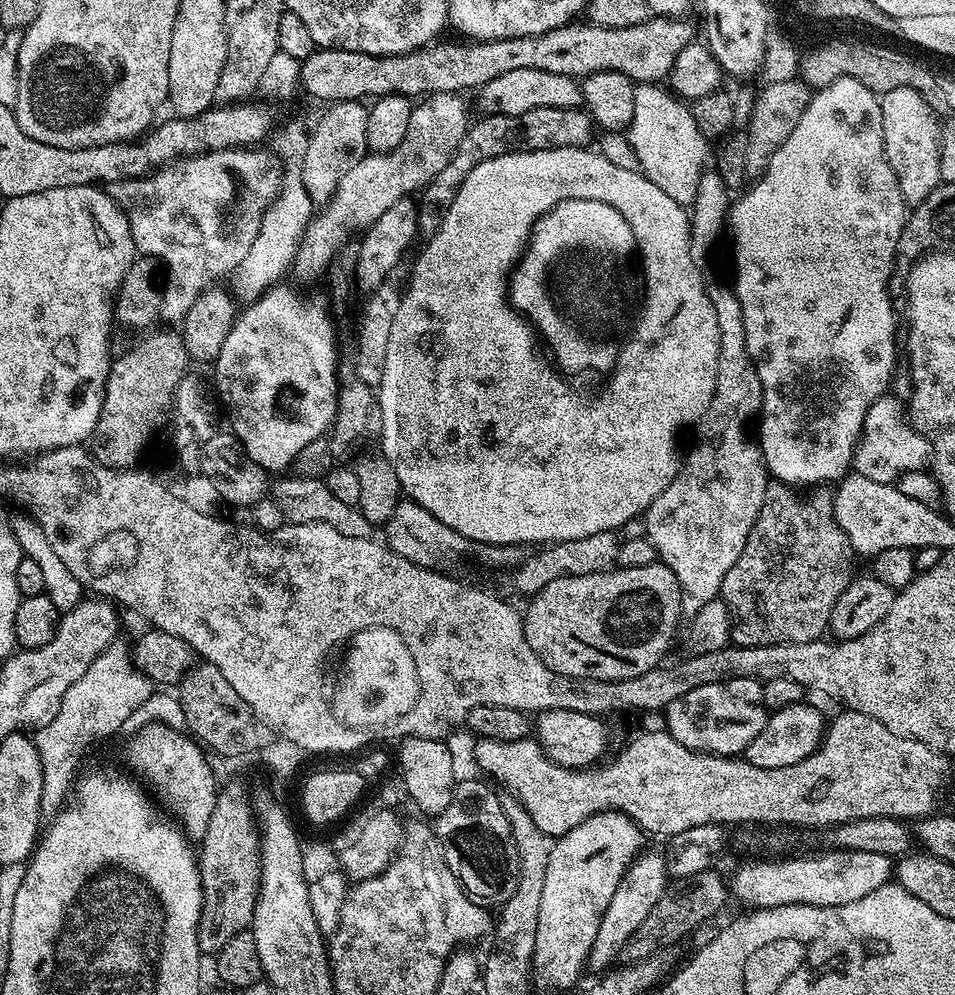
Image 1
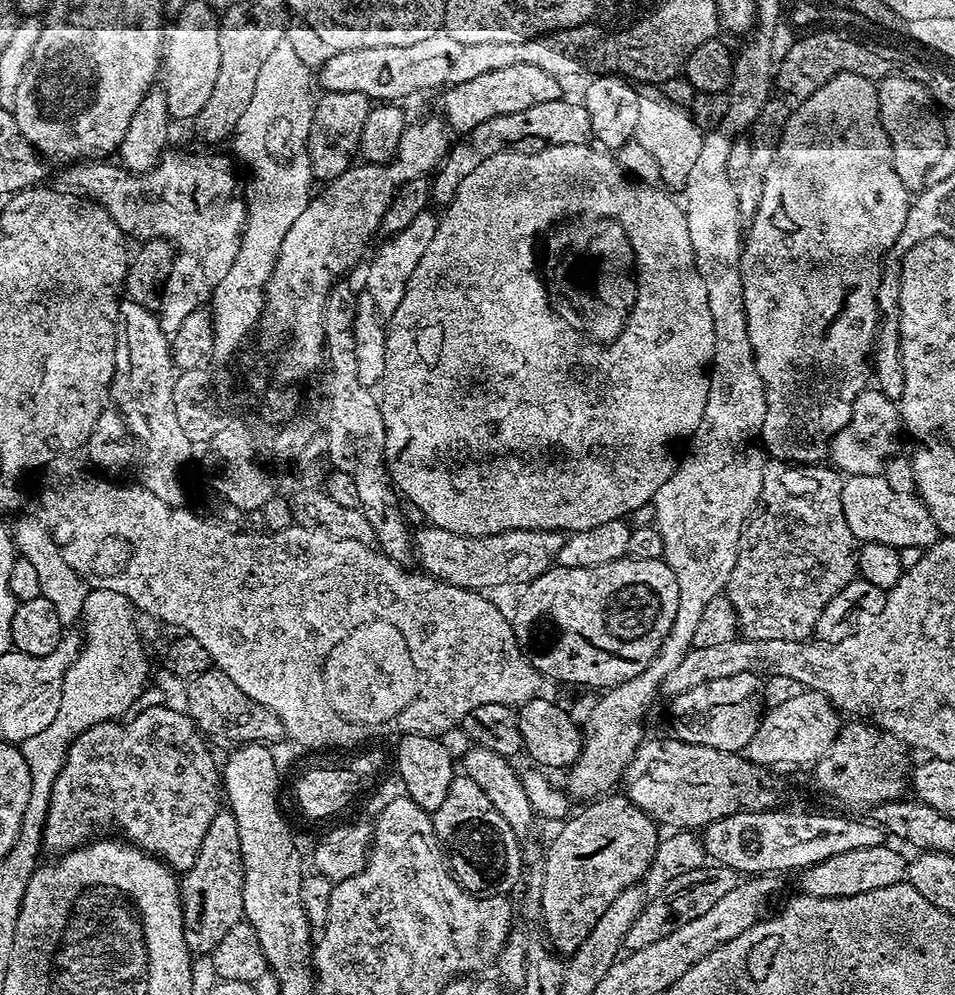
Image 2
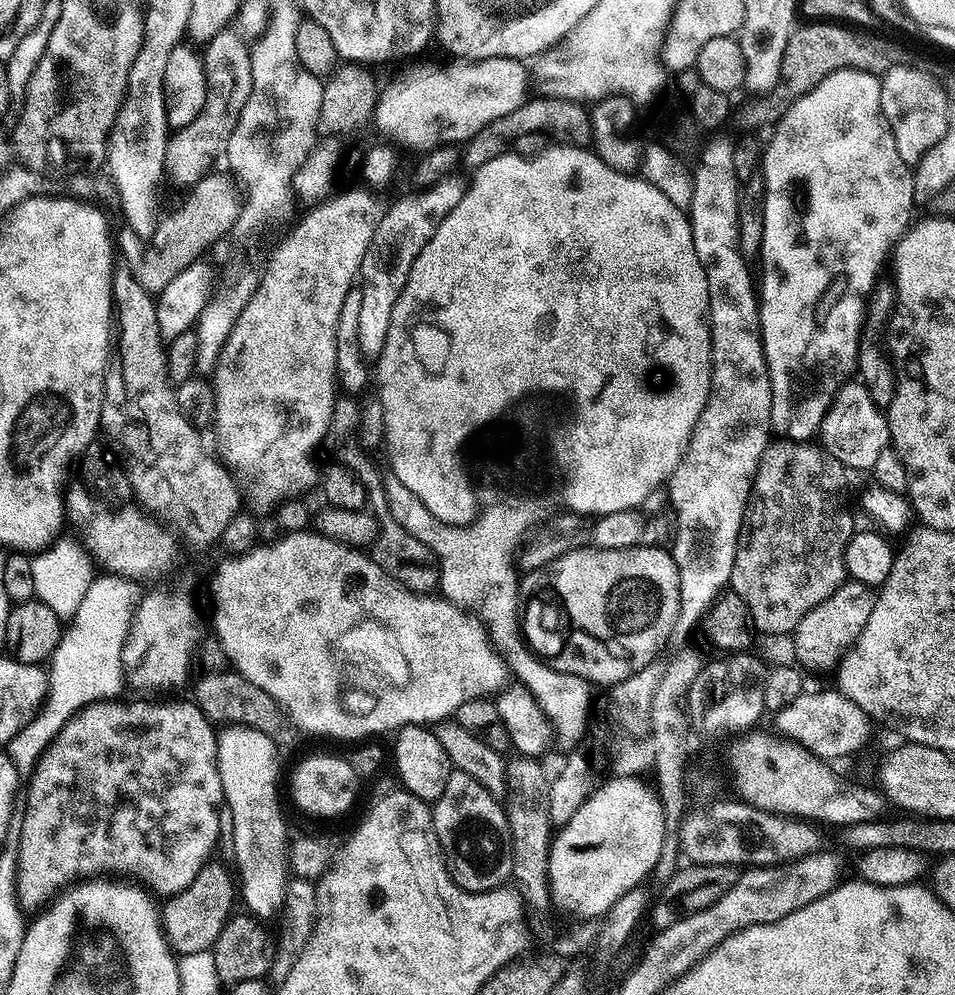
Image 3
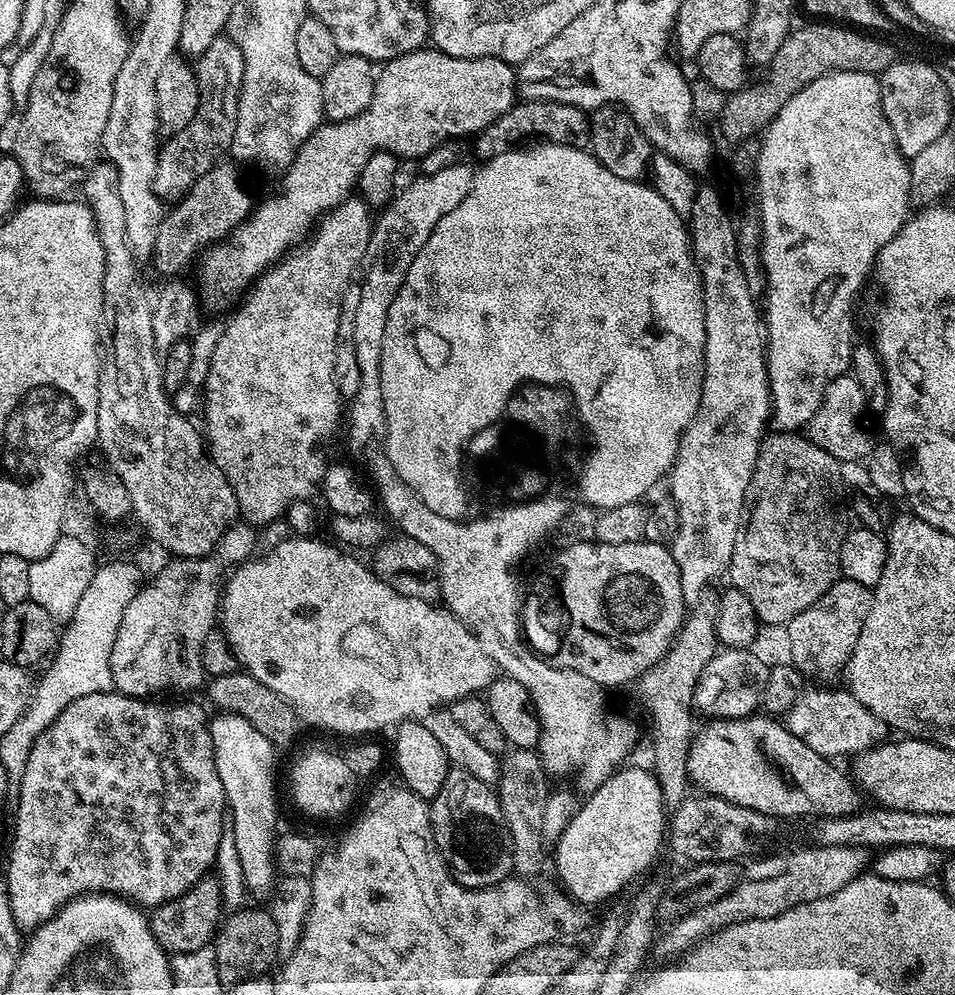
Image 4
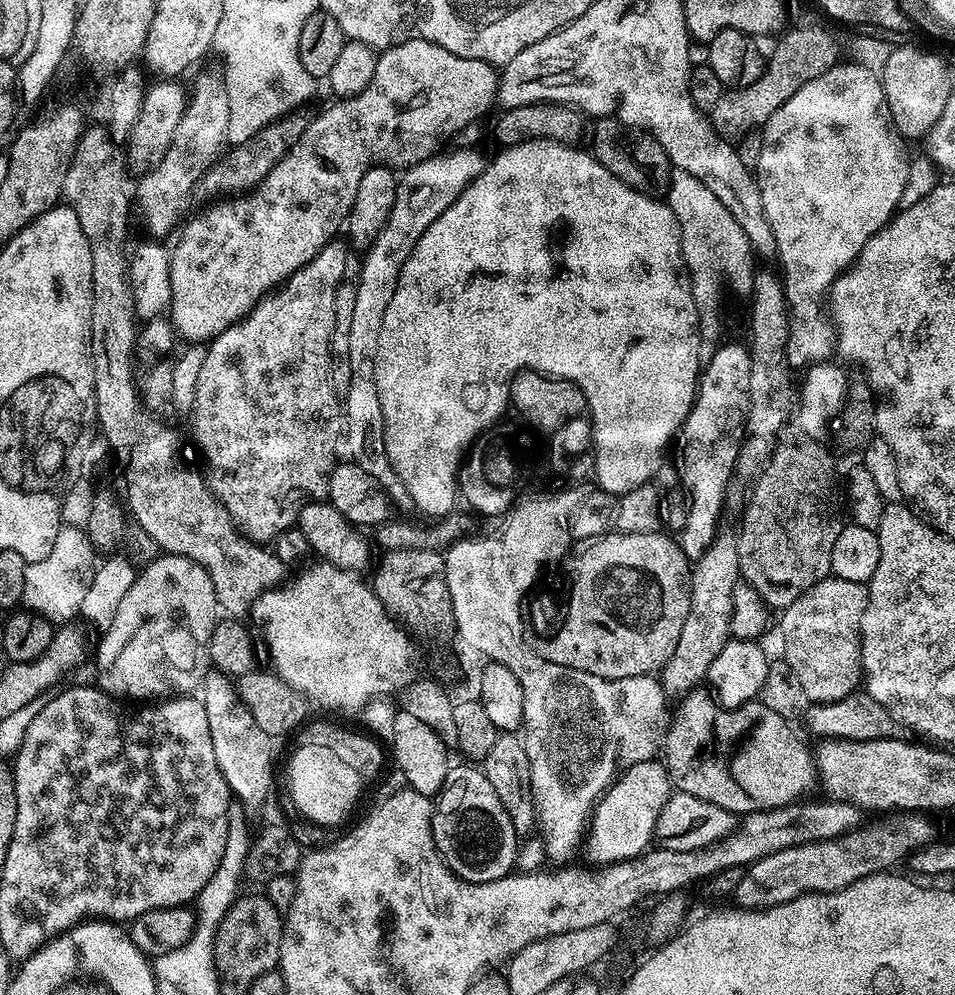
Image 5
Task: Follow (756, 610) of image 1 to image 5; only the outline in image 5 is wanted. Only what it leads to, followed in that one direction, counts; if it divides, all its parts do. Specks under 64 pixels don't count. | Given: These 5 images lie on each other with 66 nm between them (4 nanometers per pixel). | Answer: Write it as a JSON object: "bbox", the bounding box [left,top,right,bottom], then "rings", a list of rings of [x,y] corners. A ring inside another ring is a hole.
{"bbox":[734,426,846,610],"rings":[[[799,426],[781,428],[776,434],[772,453],[759,469],[760,477],[748,496],[748,505],[740,520],[740,533],[734,536],[743,583],[754,586],[772,610],[788,608],[799,596],[832,575],[834,541],[844,528],[846,516],[842,511],[841,489],[840,492],[836,489],[836,464],[824,446],[821,441],[810,438],[810,434]]]}

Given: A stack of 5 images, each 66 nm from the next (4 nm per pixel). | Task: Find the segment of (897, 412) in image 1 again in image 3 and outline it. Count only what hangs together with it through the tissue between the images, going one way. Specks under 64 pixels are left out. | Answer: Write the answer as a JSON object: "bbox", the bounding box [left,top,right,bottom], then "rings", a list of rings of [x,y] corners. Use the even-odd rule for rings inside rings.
{"bbox":[818,382,892,470],"rings":[[[863,382],[844,384],[826,418],[820,423],[818,440],[824,451],[838,458],[838,462],[842,462],[845,469],[871,470],[874,462],[878,462],[878,454],[882,454],[882,450],[886,450],[892,443],[888,417],[885,409],[878,403],[873,389]]]}

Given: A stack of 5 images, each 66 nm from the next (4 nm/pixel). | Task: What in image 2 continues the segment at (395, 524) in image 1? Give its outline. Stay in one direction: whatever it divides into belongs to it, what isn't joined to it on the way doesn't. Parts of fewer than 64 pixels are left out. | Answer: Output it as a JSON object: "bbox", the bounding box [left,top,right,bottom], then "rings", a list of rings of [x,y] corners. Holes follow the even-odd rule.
{"bbox":[414,524,566,590],"rings":[[[433,524],[423,527],[414,532],[414,552],[418,564],[420,560],[419,567],[437,580],[473,590],[500,588],[511,580],[517,580],[520,586],[528,584],[557,563],[566,539],[565,533],[550,530],[511,528],[493,536],[463,536]]]}

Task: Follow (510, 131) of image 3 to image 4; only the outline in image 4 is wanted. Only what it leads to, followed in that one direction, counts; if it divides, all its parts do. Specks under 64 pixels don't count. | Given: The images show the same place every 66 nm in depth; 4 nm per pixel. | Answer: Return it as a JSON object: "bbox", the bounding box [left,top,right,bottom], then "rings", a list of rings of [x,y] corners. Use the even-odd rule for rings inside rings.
{"bbox":[474,100,590,161],"rings":[[[525,100],[513,104],[510,110],[506,110],[506,114],[502,114],[494,122],[490,122],[490,126],[486,126],[483,130],[475,133],[474,136],[474,156],[476,152],[477,161],[493,160],[496,156],[502,155],[504,152],[513,151],[527,136],[540,136],[541,141],[549,144],[565,144],[571,148],[589,147],[590,141],[590,116],[585,109],[575,108],[572,104],[563,104],[557,100]]]}

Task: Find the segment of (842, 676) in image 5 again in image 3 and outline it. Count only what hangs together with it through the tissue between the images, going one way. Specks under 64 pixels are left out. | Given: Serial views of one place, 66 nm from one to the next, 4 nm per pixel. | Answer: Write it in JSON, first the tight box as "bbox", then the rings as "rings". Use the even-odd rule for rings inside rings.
{"bbox":[794,579,875,669],"rings":[[[849,579],[841,588],[834,590],[834,594],[826,598],[826,602],[818,602],[818,606],[814,606],[814,610],[810,610],[806,618],[802,618],[794,633],[795,659],[801,660],[799,663],[805,669],[828,667],[831,669],[862,634],[874,610],[875,601],[873,589],[867,584]]]}

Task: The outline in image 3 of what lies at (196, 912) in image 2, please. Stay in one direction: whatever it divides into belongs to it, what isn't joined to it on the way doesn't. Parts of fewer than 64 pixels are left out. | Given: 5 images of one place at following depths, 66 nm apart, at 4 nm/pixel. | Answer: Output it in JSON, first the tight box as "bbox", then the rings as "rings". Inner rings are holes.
{"bbox":[162,862,238,957],"rings":[[[209,862],[202,866],[198,878],[178,894],[167,897],[162,904],[164,936],[177,957],[207,952],[216,945],[218,934],[233,915],[232,903],[238,900],[238,884],[233,873],[224,864]]]}

